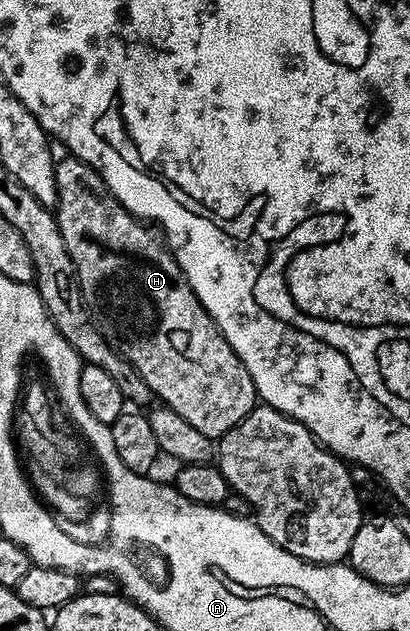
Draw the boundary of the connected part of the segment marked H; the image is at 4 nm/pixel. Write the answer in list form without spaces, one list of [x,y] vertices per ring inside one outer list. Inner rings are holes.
[[[63,156],[56,161],[53,213],[73,260],[83,305],[111,347],[149,384],[152,395],[177,416],[185,416],[197,432],[218,440],[255,409],[253,380],[189,288],[166,241],[103,189],[102,176],[81,159]]]

